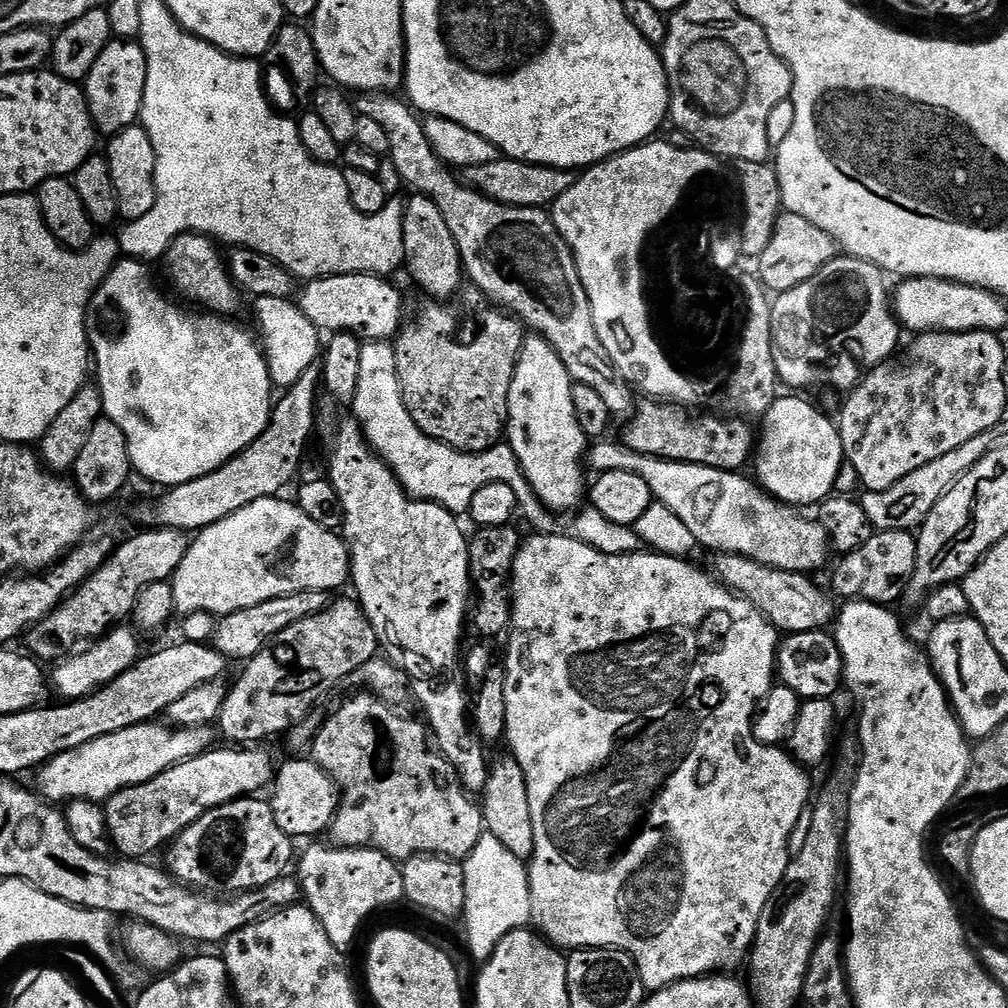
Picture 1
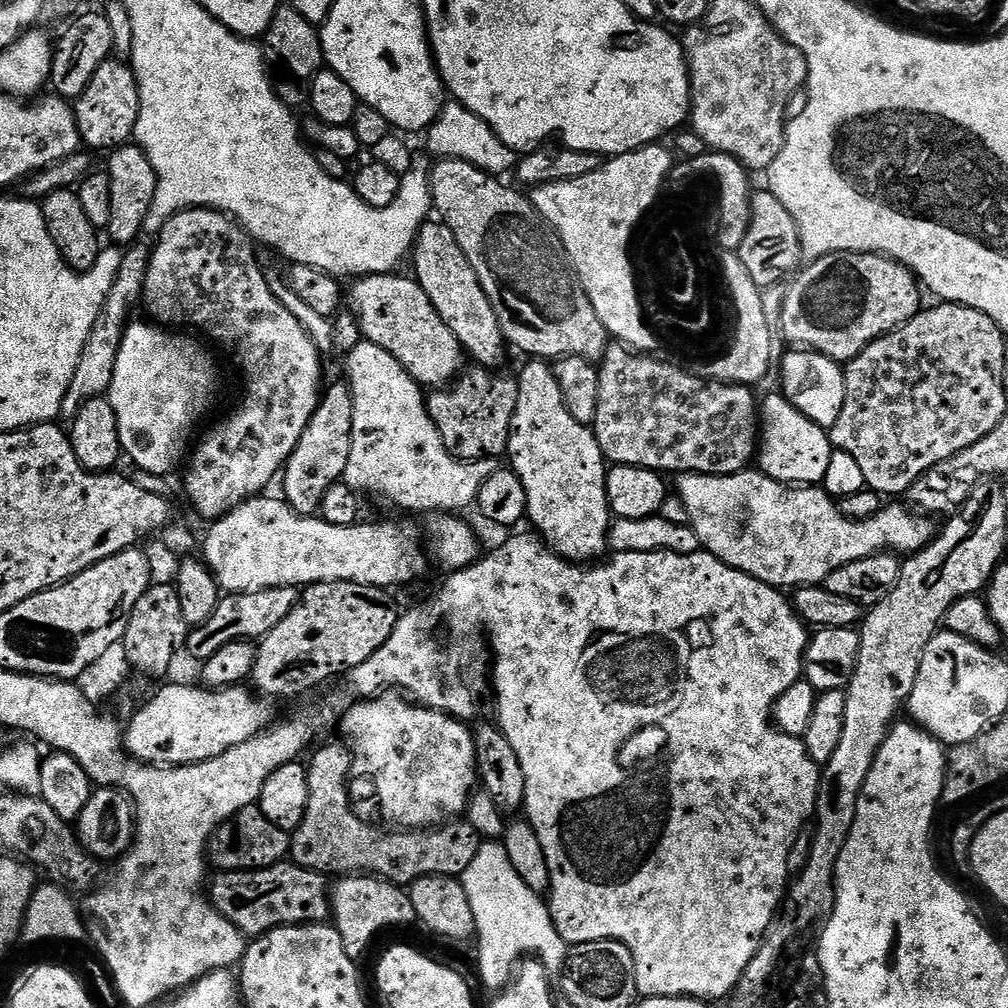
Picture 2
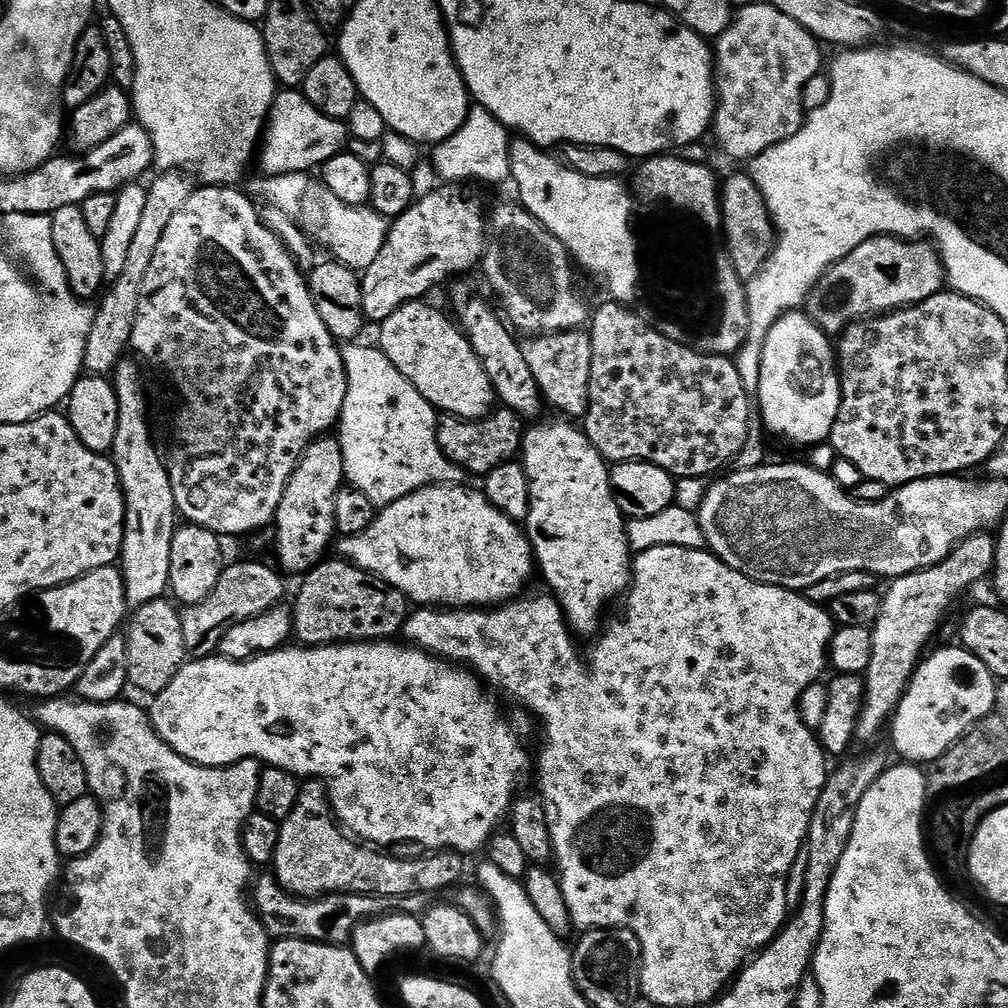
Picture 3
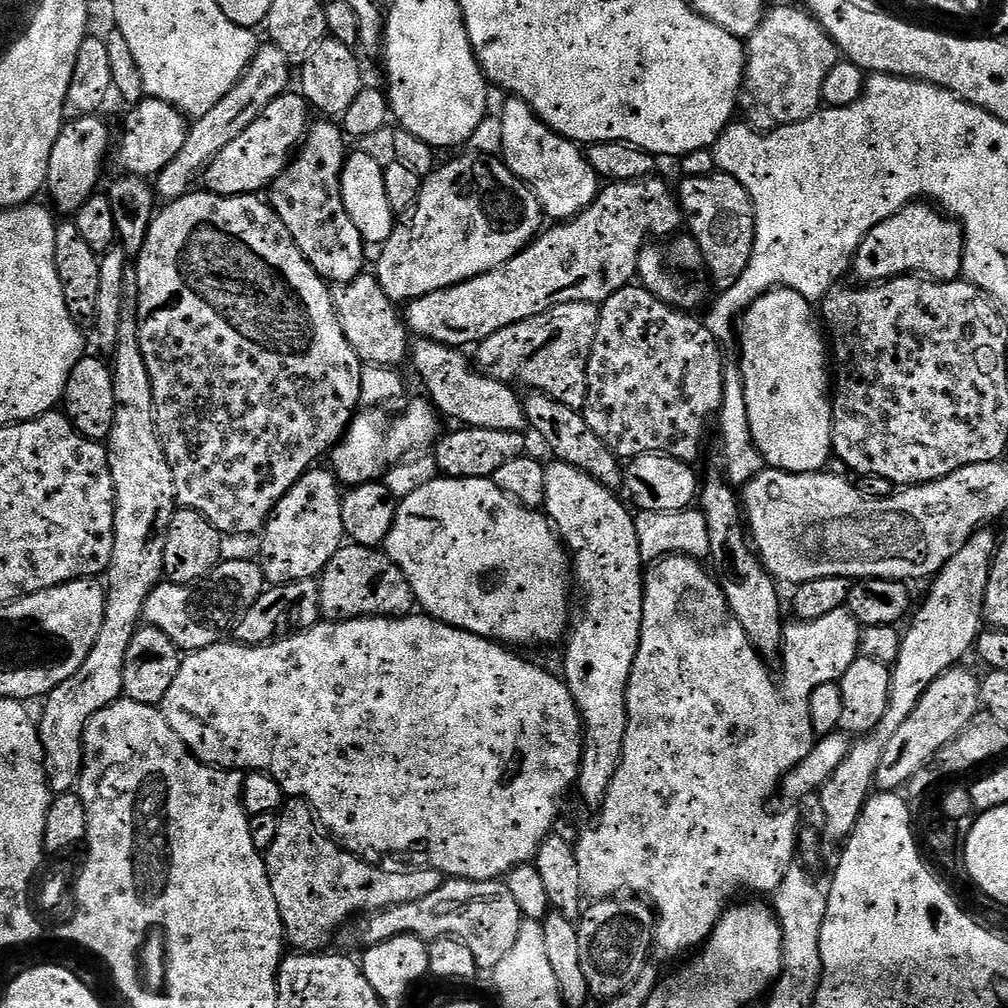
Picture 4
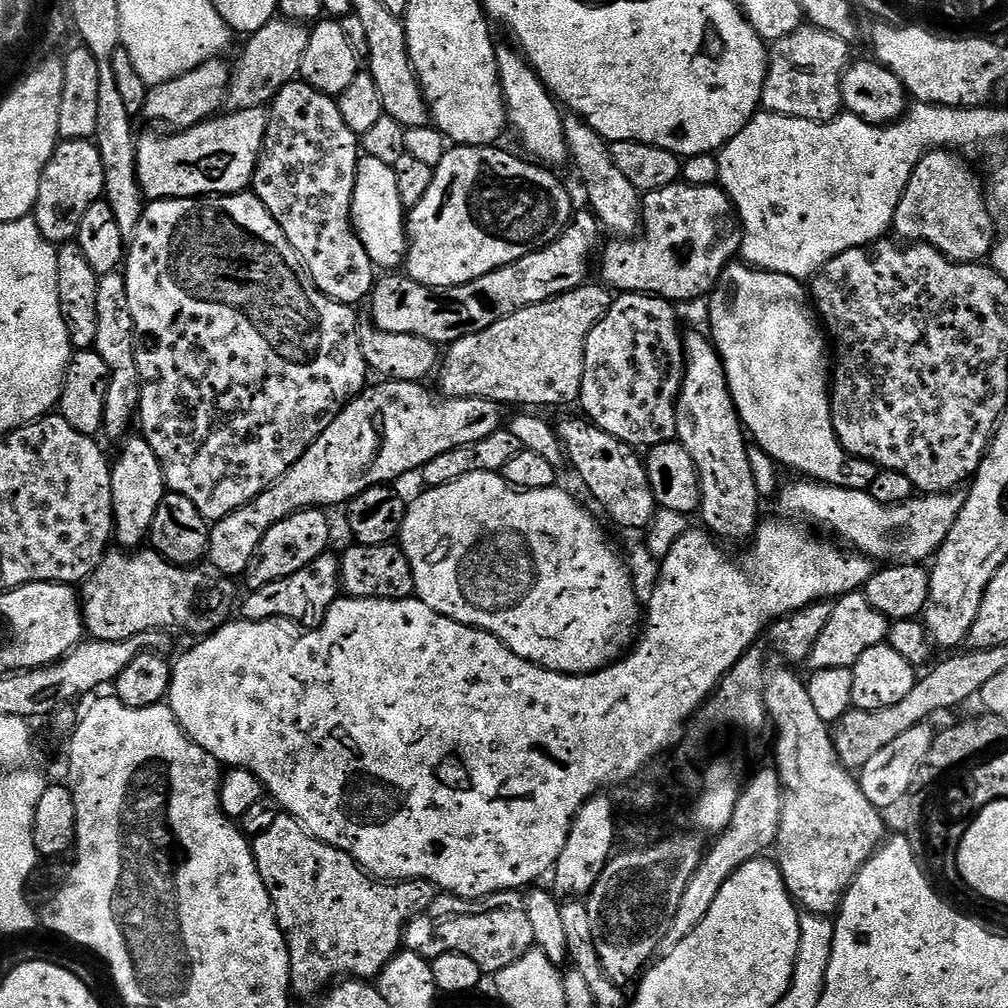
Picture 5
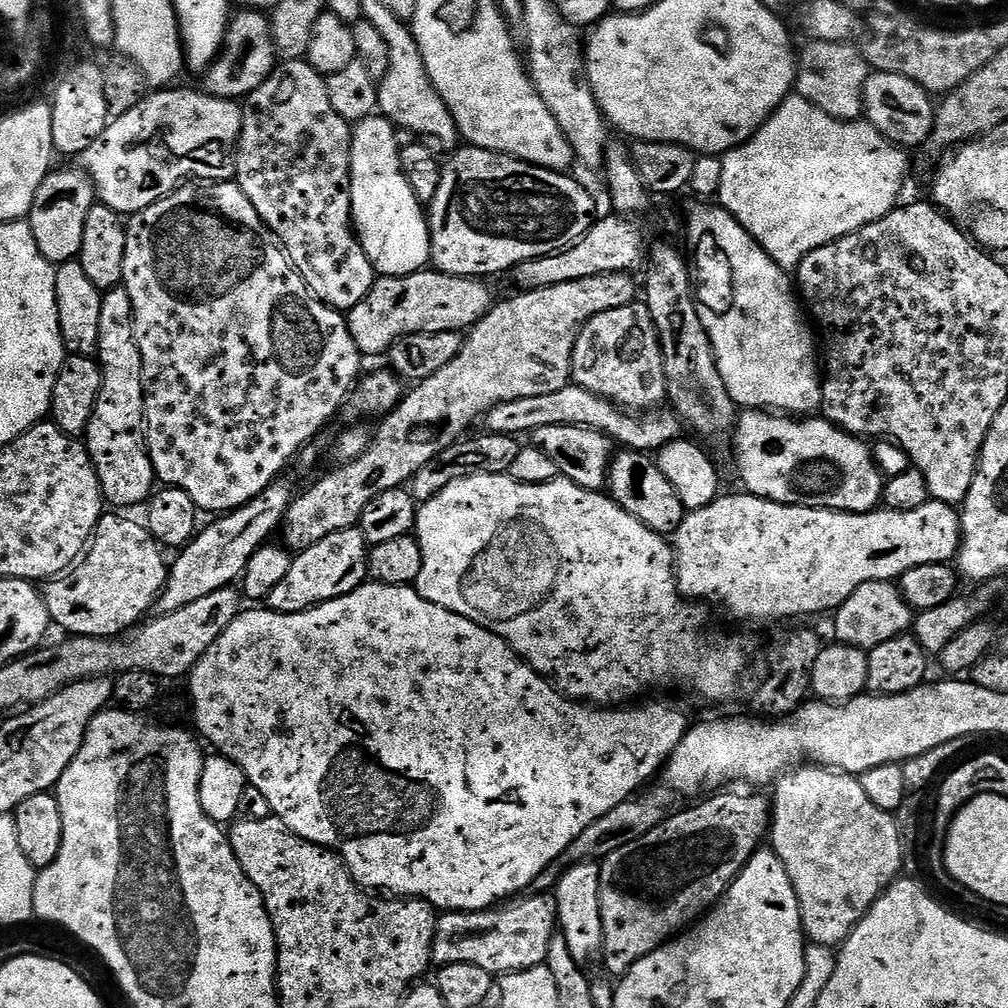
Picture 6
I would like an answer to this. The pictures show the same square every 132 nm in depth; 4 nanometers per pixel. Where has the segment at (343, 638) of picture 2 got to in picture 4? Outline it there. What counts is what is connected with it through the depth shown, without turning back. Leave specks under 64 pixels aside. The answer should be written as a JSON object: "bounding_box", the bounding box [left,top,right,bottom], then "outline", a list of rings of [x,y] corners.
{"bounding_box":[318,543,417,621],"outline":[[[345,543],[326,562],[318,577],[320,614],[325,621],[355,620],[358,616],[411,616],[417,607],[416,595],[402,570],[380,548]]]}

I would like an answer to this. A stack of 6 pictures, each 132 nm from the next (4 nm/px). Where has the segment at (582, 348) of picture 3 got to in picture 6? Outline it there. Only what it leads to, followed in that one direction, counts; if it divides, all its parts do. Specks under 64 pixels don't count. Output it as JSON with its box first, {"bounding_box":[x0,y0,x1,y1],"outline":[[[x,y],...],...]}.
{"bounding_box":[282,272,638,552],"outline":[[[626,272],[614,274],[594,274],[594,278],[578,278],[574,282],[551,284],[545,288],[529,288],[517,291],[517,296],[509,300],[493,303],[492,309],[473,324],[464,344],[438,370],[438,374],[430,374],[430,378],[419,381],[415,386],[403,393],[402,399],[391,412],[383,417],[384,422],[366,451],[358,458],[341,463],[340,468],[328,472],[313,488],[293,499],[286,510],[282,533],[283,547],[289,552],[305,552],[314,542],[322,542],[322,538],[330,538],[343,528],[354,528],[359,525],[362,510],[370,506],[370,502],[378,494],[386,490],[405,487],[426,462],[433,460],[440,452],[457,443],[465,435],[464,432],[472,423],[479,421],[490,409],[502,402],[514,402],[514,398],[534,398],[538,394],[554,394],[554,390],[562,390],[572,378],[572,351],[574,342],[584,323],[606,310],[618,310],[618,306],[633,303],[638,296],[638,284]]]}

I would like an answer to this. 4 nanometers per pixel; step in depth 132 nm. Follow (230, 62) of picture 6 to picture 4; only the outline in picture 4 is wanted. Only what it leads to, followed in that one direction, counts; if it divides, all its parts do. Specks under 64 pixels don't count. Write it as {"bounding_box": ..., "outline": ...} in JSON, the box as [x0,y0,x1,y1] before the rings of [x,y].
{"bounding_box":[116,98,189,178],"outline":[[[145,98],[131,109],[132,112],[124,120],[124,133],[120,136],[120,153],[116,156],[116,164],[121,173],[129,176],[155,178],[157,174],[182,150],[188,137],[189,121],[183,112],[178,111],[170,102],[162,102]]]}

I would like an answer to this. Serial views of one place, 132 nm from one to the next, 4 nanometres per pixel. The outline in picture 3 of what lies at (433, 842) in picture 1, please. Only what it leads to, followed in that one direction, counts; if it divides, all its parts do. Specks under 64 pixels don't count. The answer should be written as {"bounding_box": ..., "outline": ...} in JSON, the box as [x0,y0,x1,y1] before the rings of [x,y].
{"bounding_box":[271,778,465,898],"outline":[[[308,778],[301,783],[294,810],[290,810],[285,820],[279,821],[279,826],[278,850],[271,867],[276,881],[296,896],[311,898],[329,892],[407,896],[409,892],[459,885],[464,876],[465,857],[459,852],[432,850],[420,854],[424,856],[403,860],[400,856],[387,856],[384,853],[387,851],[357,842],[338,823],[332,805],[328,803],[328,791],[320,780]]]}

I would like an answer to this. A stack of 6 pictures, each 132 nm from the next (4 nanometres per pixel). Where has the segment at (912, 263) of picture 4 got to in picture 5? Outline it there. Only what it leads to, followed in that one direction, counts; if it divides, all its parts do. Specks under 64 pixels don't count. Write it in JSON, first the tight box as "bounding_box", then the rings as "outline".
{"bounding_box":[892,150,998,264],"outline":[[[930,150],[921,160],[914,166],[914,174],[910,174],[910,182],[906,186],[906,190],[902,194],[902,198],[896,207],[896,213],[892,219],[892,228],[901,236],[899,239],[904,242],[915,242],[917,244],[929,244],[930,247],[938,249],[947,258],[947,260],[955,260],[957,264],[979,264],[987,261],[992,255],[993,248],[996,247],[998,239],[998,231],[996,232],[996,220],[988,213],[988,208],[984,205],[984,196],[986,200],[986,188],[980,185],[978,177],[972,173],[972,168],[963,160],[963,155],[957,154],[952,150]]]}

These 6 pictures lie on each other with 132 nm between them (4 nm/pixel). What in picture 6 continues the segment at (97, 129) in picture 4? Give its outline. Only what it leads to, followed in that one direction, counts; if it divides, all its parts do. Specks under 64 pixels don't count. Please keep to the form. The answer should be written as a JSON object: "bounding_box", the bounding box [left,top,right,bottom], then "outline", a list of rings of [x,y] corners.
{"bounding_box":[26,168,98,266],"outline":[[[58,168],[49,171],[42,186],[38,186],[38,194],[34,194],[32,208],[26,217],[30,230],[34,230],[34,242],[38,242],[38,250],[42,250],[42,258],[46,258],[54,266],[79,257],[86,218],[98,203],[96,188],[83,168]]]}

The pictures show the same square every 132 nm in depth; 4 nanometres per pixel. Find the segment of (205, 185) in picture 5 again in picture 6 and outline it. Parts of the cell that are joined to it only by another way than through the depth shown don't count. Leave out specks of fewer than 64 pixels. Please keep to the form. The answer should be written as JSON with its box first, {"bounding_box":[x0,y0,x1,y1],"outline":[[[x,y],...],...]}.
{"bounding_box":[78,87,244,214],"outline":[[[176,87],[149,91],[145,100],[134,106],[134,110],[109,119],[106,130],[102,130],[98,139],[91,146],[86,146],[78,158],[79,167],[92,179],[99,203],[105,204],[110,210],[135,214],[166,198],[185,182],[228,182],[235,177],[236,147],[244,121],[243,107],[235,100],[209,96],[203,90],[191,92],[188,88]]]}

